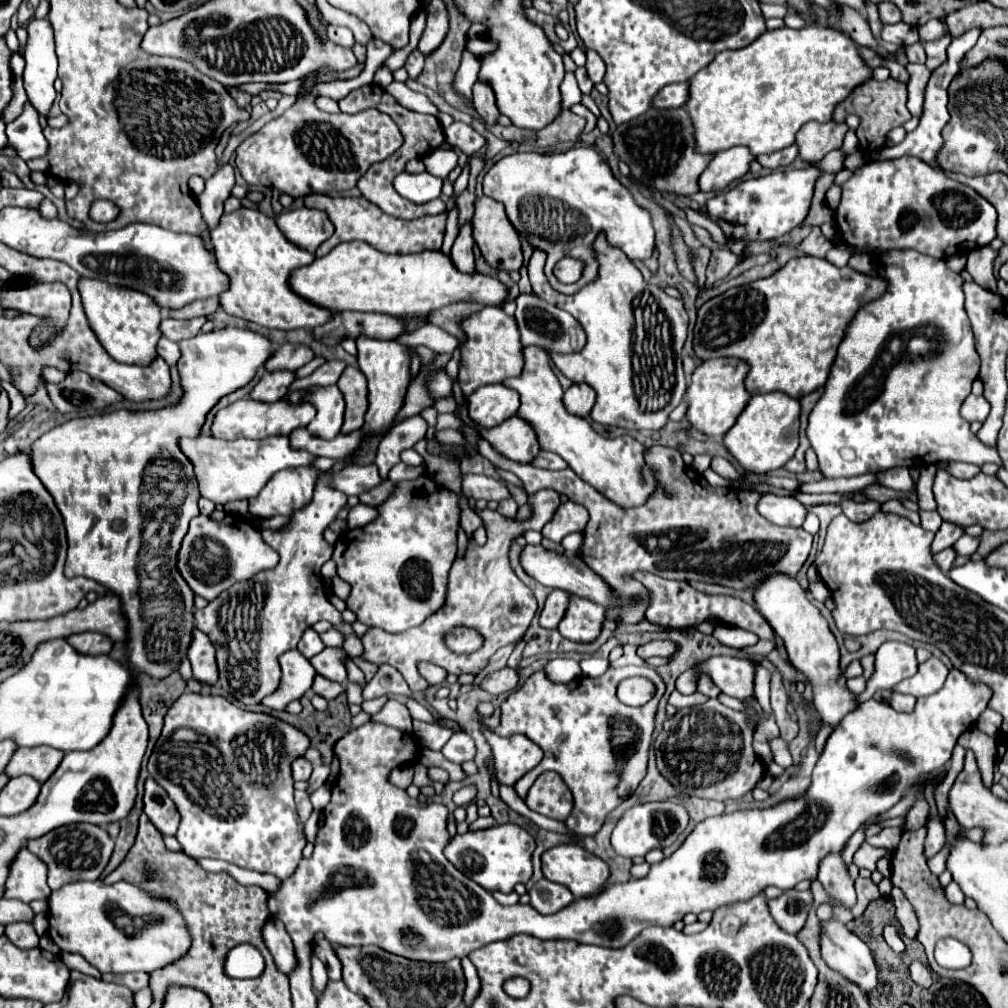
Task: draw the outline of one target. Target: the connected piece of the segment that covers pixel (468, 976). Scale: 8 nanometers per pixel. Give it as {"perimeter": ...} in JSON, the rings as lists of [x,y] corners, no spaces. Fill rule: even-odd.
{"perimeter":[[[465,957],[461,963],[463,963],[462,968],[466,980],[463,1000],[467,1007],[471,1007],[471,1003],[473,1003],[473,1001],[477,999],[477,995],[479,995],[481,982],[479,976],[477,975],[475,966],[469,965],[469,959],[467,959],[467,957]]]}

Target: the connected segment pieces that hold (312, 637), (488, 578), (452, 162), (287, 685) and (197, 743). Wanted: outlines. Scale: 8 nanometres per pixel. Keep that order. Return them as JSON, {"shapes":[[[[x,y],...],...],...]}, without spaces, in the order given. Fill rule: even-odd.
{"shapes":[[[[307,629],[299,641],[299,651],[305,655],[305,657],[315,657],[317,653],[321,653],[325,649],[325,645],[321,643],[319,635],[313,631],[313,629]]],[[[541,489],[535,495],[529,495],[529,505],[533,507],[533,515],[529,521],[523,521],[523,523],[515,519],[505,519],[497,511],[475,507],[475,513],[487,525],[487,543],[477,545],[475,541],[469,541],[467,551],[455,559],[449,573],[449,589],[447,589],[447,601],[443,609],[439,609],[439,613],[433,613],[427,621],[423,621],[423,625],[411,627],[397,635],[385,633],[383,629],[369,629],[361,639],[365,647],[363,659],[377,665],[383,665],[383,663],[393,665],[405,677],[407,685],[413,691],[419,691],[419,689],[425,689],[425,679],[419,679],[419,671],[417,671],[417,665],[421,661],[435,663],[443,667],[447,673],[453,673],[459,677],[461,673],[483,671],[489,657],[497,649],[509,643],[523,641],[523,635],[531,625],[531,619],[535,617],[537,601],[531,589],[523,585],[521,579],[513,573],[509,565],[509,545],[517,535],[521,535],[527,529],[535,529],[535,531],[543,529],[543,525],[553,517],[555,509],[559,507],[559,493],[551,489]],[[457,625],[465,625],[467,629],[477,629],[477,633],[485,639],[485,643],[469,655],[455,655],[445,645],[445,635]]],[[[433,149],[429,155],[423,157],[423,163],[425,163],[425,169],[431,175],[435,175],[439,179],[445,179],[457,167],[457,155],[453,151]]],[[[287,651],[279,657],[279,665],[283,671],[283,681],[275,693],[265,697],[261,703],[273,711],[283,711],[289,701],[301,699],[313,685],[313,677],[317,675],[309,659],[305,659],[299,651]]],[[[185,691],[165,715],[165,727],[157,739],[153,755],[149,757],[147,769],[149,775],[177,803],[181,825],[175,837],[189,857],[223,859],[243,869],[287,879],[297,869],[301,851],[307,845],[307,839],[303,837],[303,825],[295,811],[291,779],[291,761],[303,755],[307,749],[307,735],[279,719],[243,711],[219,695]],[[252,729],[277,729],[281,735],[283,751],[278,764],[279,771],[275,781],[269,785],[249,783],[239,765],[235,765],[236,756],[231,741]],[[237,797],[241,797],[245,805],[245,811],[239,817]]]]}

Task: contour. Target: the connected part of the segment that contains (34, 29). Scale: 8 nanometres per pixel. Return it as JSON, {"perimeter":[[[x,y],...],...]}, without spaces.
{"perimeter":[[[33,19],[27,25],[27,45],[23,57],[27,61],[23,81],[29,103],[43,115],[55,101],[53,81],[57,79],[57,55],[53,43],[53,27],[47,19]]]}

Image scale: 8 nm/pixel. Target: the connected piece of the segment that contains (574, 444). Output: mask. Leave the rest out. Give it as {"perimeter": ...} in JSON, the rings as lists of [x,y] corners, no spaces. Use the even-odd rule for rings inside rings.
{"perimeter":[[[531,345],[523,349],[523,355],[525,355],[525,369],[521,377],[503,381],[503,385],[519,391],[521,407],[517,415],[535,427],[541,447],[545,451],[561,455],[585,483],[603,493],[609,501],[621,507],[639,507],[647,503],[647,499],[659,489],[657,471],[649,467],[645,461],[647,447],[629,435],[615,439],[597,435],[583,417],[575,417],[565,409],[563,389],[559,379],[549,367],[547,353],[541,347]]]}

